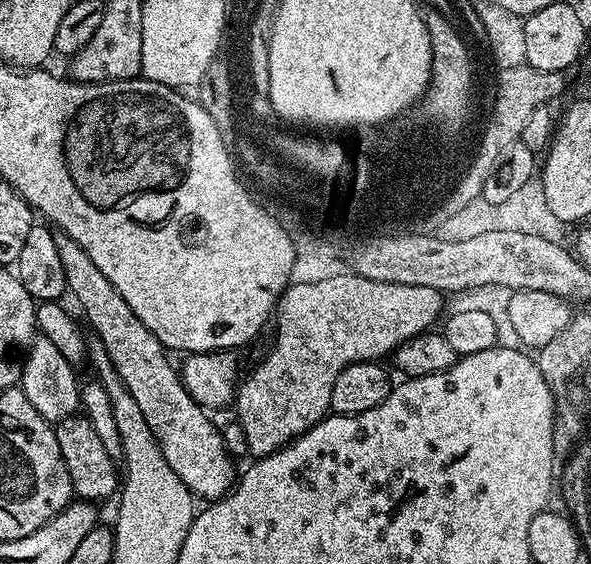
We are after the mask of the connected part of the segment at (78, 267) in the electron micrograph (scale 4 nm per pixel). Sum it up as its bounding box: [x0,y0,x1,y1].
[54,231,236,502]

